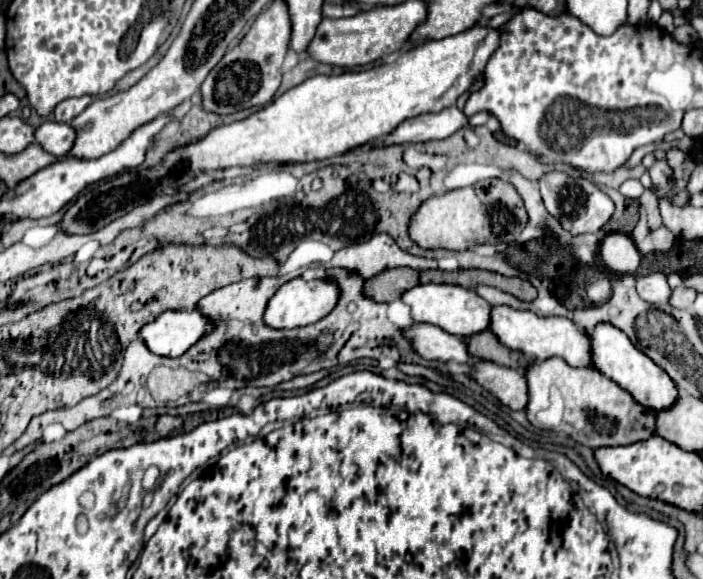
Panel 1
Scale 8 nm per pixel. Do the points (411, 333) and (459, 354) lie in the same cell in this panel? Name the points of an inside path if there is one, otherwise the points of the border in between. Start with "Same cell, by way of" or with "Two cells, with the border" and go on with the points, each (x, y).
Same cell, by way of (443, 343)

